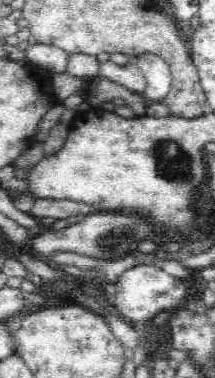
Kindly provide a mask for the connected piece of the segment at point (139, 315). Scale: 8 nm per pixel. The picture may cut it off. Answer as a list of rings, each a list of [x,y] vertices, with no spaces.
[[[137,265],[122,272],[115,282],[115,288],[114,305],[118,313],[126,322],[133,323],[137,327],[150,323],[166,309],[183,306],[188,293],[188,287],[180,278],[162,271],[155,265]]]

